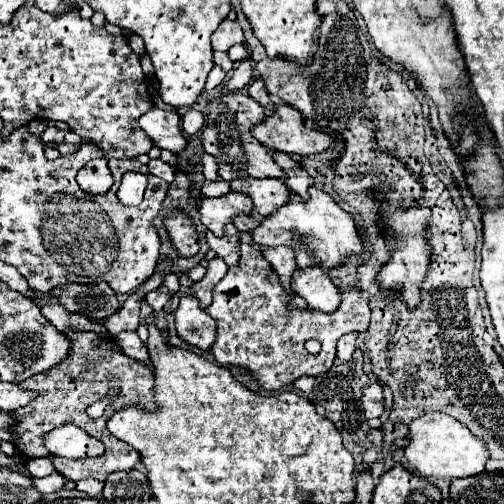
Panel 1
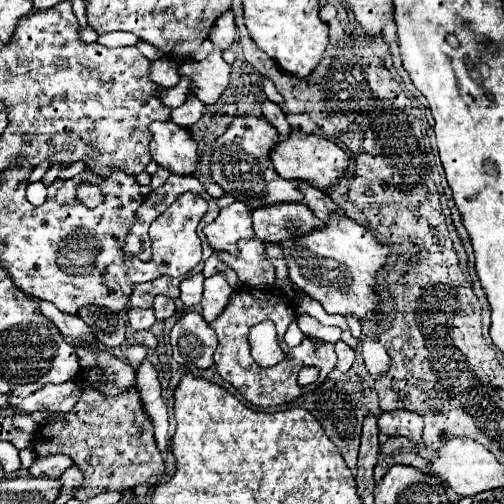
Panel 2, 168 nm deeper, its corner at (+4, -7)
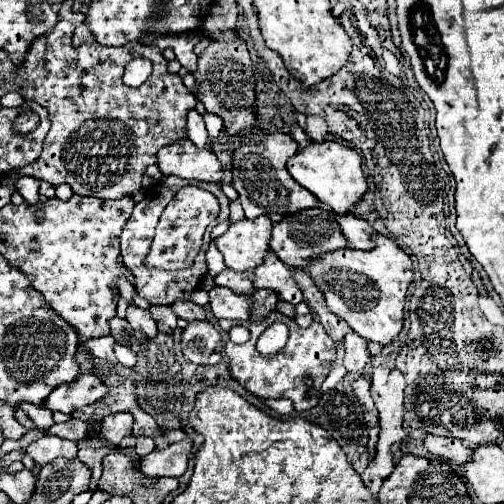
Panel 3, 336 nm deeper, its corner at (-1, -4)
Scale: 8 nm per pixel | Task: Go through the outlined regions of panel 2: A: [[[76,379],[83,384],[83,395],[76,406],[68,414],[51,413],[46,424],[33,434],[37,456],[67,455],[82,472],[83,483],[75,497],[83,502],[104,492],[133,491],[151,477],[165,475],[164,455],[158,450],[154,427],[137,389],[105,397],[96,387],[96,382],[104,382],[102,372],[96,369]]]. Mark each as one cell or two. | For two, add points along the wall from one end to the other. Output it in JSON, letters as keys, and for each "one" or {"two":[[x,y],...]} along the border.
{"A":"one"}

